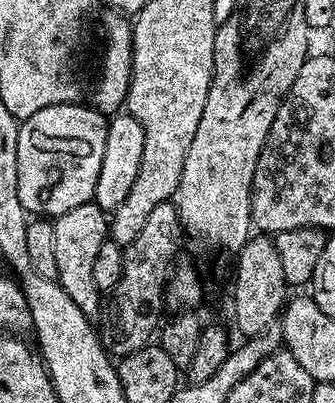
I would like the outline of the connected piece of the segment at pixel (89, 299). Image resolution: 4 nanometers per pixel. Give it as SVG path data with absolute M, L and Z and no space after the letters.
M84 202L79 208L71 208L71 212L56 215L53 222L55 232L55 268L57 283L75 300L79 312L86 314L91 320L101 313L103 291L95 284L95 256L99 248L109 238L109 218L106 211L100 210L96 202Z

